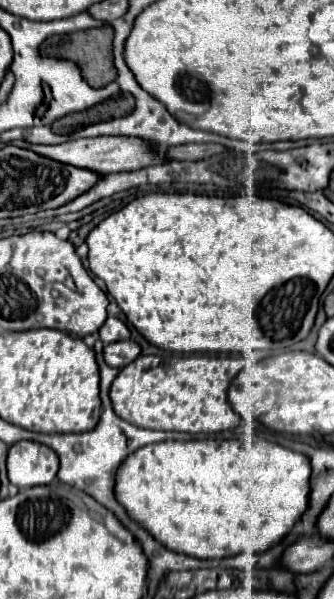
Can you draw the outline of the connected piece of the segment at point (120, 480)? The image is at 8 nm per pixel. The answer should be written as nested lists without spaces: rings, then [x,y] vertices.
[[[251,438],[251,440],[189,440],[189,442],[157,442],[147,444],[123,460],[119,468],[115,470],[115,500],[123,504],[129,518],[133,518],[139,526],[143,526],[157,542],[167,546],[169,550],[181,552],[181,554],[239,554],[239,552],[265,552],[273,544],[277,544],[301,518],[303,510],[307,510],[307,494],[309,494],[309,476],[311,466],[307,456],[293,452],[289,448],[283,448],[275,442],[267,442],[263,438]]]

